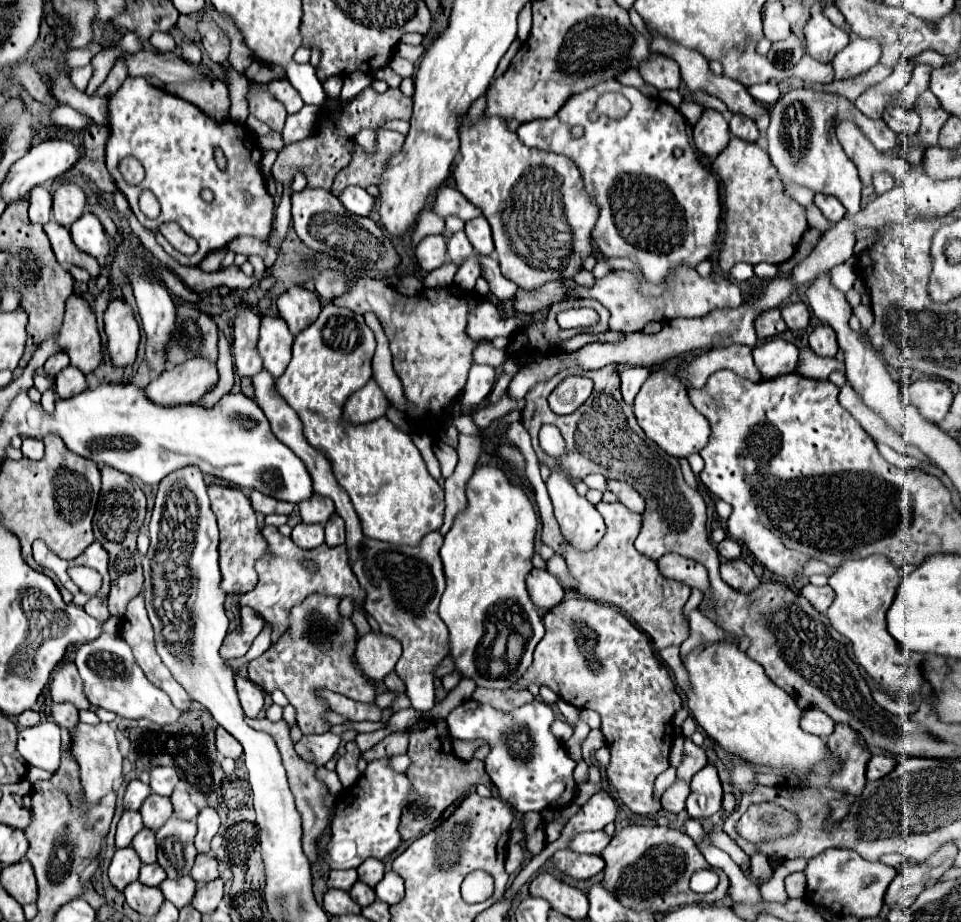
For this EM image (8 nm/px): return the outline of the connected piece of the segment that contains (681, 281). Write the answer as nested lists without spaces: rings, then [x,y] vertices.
[[[681,267],[675,273],[669,293],[661,295],[659,299],[647,299],[643,295],[637,295],[635,283],[633,283],[633,273],[627,270],[609,271],[603,279],[597,279],[593,287],[583,287],[573,281],[563,281],[563,283],[569,289],[569,295],[573,299],[593,297],[593,299],[601,301],[611,313],[609,331],[621,331],[621,333],[643,331],[647,321],[671,321],[677,317],[701,317],[713,309],[727,309],[727,307],[733,309],[733,307],[739,307],[745,299],[745,293],[733,281],[721,277],[719,273],[713,273],[711,277],[699,277],[699,273],[689,267]]]

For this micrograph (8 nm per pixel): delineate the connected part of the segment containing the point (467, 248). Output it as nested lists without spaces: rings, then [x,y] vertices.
[[[457,231],[457,233],[451,233],[447,237],[447,245],[449,245],[449,257],[455,261],[455,263],[461,263],[465,259],[469,259],[469,255],[473,255],[473,245],[469,243],[465,231]]]

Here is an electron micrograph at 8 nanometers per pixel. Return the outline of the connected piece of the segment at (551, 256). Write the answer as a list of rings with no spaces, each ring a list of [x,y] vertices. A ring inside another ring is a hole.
[[[463,115],[459,139],[461,159],[455,163],[453,177],[457,181],[457,189],[475,207],[479,207],[489,221],[503,275],[527,291],[547,281],[571,279],[573,273],[581,269],[581,261],[591,253],[591,227],[597,219],[597,207],[591,203],[591,199],[587,199],[575,163],[571,163],[569,157],[551,151],[525,147],[517,133],[509,131],[507,121],[497,115],[483,115],[477,121],[471,121],[467,115]]]

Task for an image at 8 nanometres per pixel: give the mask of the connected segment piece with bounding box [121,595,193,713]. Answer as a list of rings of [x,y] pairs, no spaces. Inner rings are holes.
[[[137,595],[135,599],[131,599],[129,601],[129,605],[127,605],[127,611],[125,611],[125,615],[123,615],[123,621],[121,621],[121,637],[127,641],[127,645],[131,647],[131,651],[133,651],[133,657],[135,657],[135,663],[143,669],[143,673],[145,673],[145,677],[155,685],[155,687],[159,687],[159,689],[163,689],[167,695],[169,695],[169,699],[173,701],[173,705],[181,711],[181,713],[185,713],[185,711],[189,711],[189,707],[191,707],[191,703],[193,703],[193,699],[187,695],[187,691],[173,679],[173,675],[171,675],[171,671],[163,665],[163,661],[159,659],[159,655],[155,653],[155,641],[153,641],[153,627],[151,627],[151,623],[149,623],[149,617],[147,617],[147,611],[145,611],[145,605],[143,605],[143,595]]]

